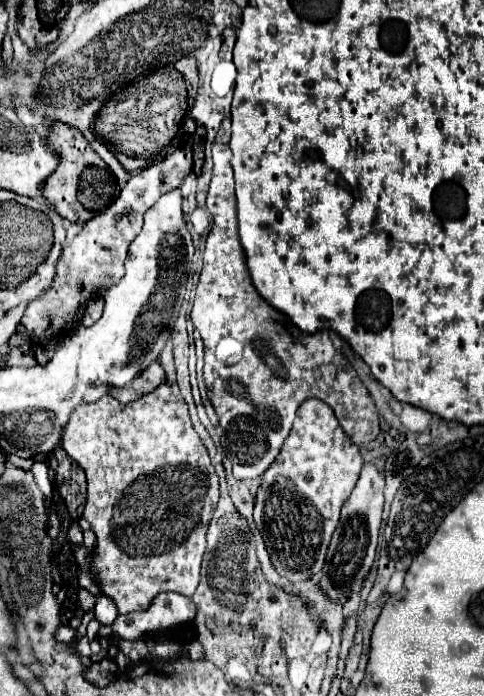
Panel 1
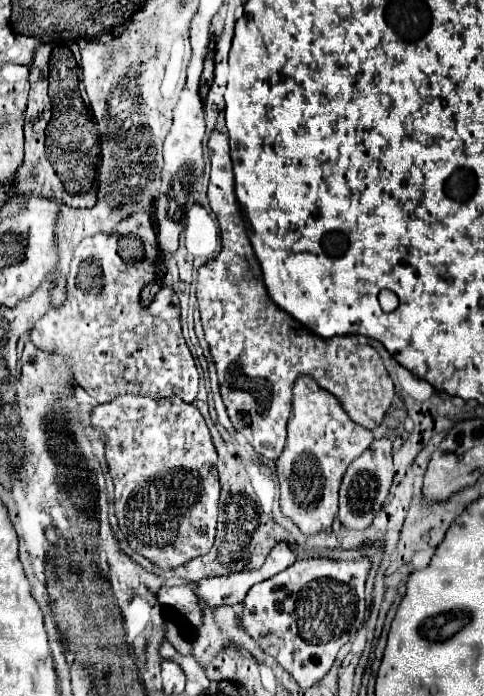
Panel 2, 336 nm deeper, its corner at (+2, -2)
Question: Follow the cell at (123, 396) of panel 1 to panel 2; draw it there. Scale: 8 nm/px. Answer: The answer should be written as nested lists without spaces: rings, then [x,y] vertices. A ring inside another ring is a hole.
[[[137,210],[133,216],[123,220],[109,236],[97,234],[93,238],[85,238],[73,254],[65,304],[47,312],[33,326],[31,340],[35,346],[69,356],[73,360],[75,382],[99,404],[105,404],[119,394],[137,394],[149,398],[179,396],[183,402],[193,402],[199,392],[199,372],[181,332],[179,296],[163,282],[153,302],[149,306],[141,304],[141,290],[147,284],[157,282],[155,258],[157,238],[151,216],[143,210]]]

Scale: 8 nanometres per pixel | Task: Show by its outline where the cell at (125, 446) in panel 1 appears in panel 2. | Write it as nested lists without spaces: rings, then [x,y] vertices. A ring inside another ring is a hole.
[[[125,394],[93,408],[91,426],[107,438],[105,458],[115,482],[115,512],[131,550],[155,562],[157,568],[175,568],[207,554],[215,540],[219,480],[215,468],[217,452],[201,412],[177,396],[153,400]]]

